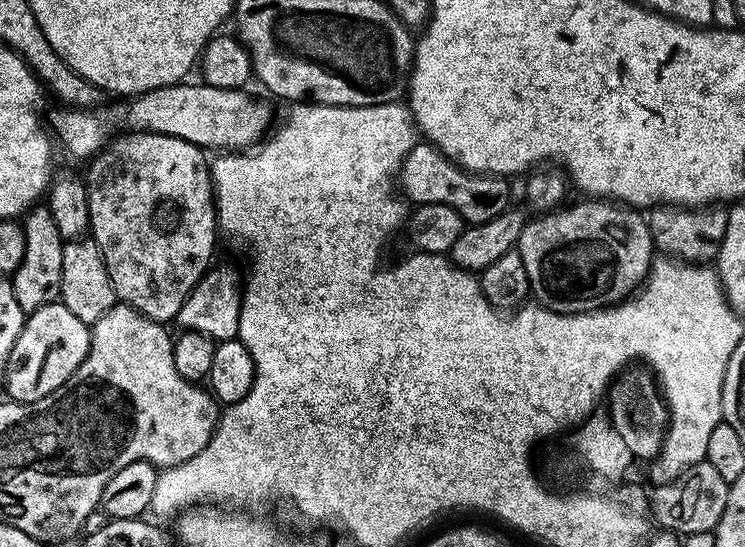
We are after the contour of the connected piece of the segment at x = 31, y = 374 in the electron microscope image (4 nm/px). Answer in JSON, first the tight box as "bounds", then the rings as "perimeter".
{"bounds":[2,302,91,404],"perimeter":[[[63,302],[47,304],[27,313],[22,334],[18,334],[18,342],[14,342],[10,358],[2,366],[7,399],[29,404],[38,398],[46,398],[46,394],[54,394],[54,390],[82,366],[90,350],[91,337],[89,325],[70,314]]]}

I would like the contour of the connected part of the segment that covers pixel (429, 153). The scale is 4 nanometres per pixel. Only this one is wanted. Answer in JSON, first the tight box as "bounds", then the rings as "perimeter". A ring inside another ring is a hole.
{"bounds":[398,142,510,225],"perimeter":[[[418,142],[410,150],[410,154],[406,154],[406,158],[402,162],[398,173],[398,188],[401,193],[409,201],[416,200],[417,205],[421,204],[445,204],[454,210],[458,210],[458,214],[464,220],[465,225],[481,224],[482,222],[490,222],[490,218],[498,218],[498,214],[502,214],[510,207],[508,200],[508,184],[509,181],[502,176],[493,176],[491,174],[481,174],[478,172],[467,172],[465,168],[454,163],[443,156],[436,148],[435,144],[427,142]]]}

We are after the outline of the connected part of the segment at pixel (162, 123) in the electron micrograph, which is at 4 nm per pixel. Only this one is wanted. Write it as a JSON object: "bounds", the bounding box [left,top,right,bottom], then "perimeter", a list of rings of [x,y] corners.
{"bounds":[56,82,273,161],"perimeter":[[[203,82],[188,83],[141,92],[127,102],[120,102],[124,104],[112,104],[109,108],[97,106],[91,110],[64,110],[56,120],[56,132],[65,150],[84,161],[95,156],[121,130],[177,136],[198,145],[201,150],[220,148],[216,150],[224,152],[247,150],[265,139],[273,123],[272,108],[266,101],[251,96],[248,90],[222,90]]]}

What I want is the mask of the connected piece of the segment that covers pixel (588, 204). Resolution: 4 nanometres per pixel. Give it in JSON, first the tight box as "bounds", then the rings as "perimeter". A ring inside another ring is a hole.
{"bounds":[518,198,654,314],"perimeter":[[[580,198],[577,204],[569,203],[567,206],[553,208],[543,214],[537,215],[536,220],[529,219],[525,223],[518,250],[522,254],[522,263],[526,265],[526,278],[531,295],[545,308],[555,312],[565,312],[566,314],[578,314],[579,312],[593,312],[596,308],[607,308],[613,304],[621,303],[633,295],[648,279],[648,272],[654,263],[654,245],[652,235],[648,229],[648,221],[637,209],[629,208],[619,202],[605,200],[603,198]]]}

